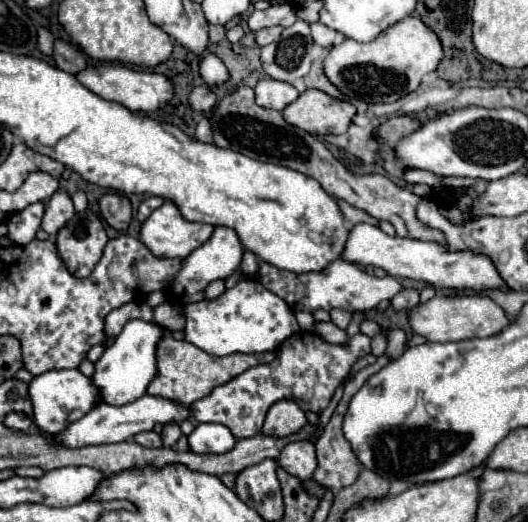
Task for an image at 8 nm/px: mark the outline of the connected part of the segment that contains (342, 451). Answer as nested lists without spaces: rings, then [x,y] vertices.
[[[381,355],[373,365],[369,365],[369,367],[365,367],[365,369],[361,369],[351,381],[347,381],[347,385],[345,385],[345,393],[343,393],[343,397],[341,397],[341,401],[339,401],[339,405],[337,405],[337,409],[335,409],[335,413],[333,413],[333,417],[331,417],[331,421],[325,425],[325,429],[323,429],[323,433],[321,433],[321,437],[315,441],[315,449],[317,449],[317,461],[319,461],[319,465],[317,465],[317,471],[313,473],[313,479],[317,481],[317,483],[321,483],[323,487],[329,487],[329,489],[333,489],[333,493],[339,493],[343,487],[347,487],[347,485],[351,485],[351,483],[355,483],[357,481],[357,477],[359,477],[359,473],[361,473],[361,463],[357,461],[357,457],[355,457],[355,453],[353,453],[353,449],[351,449],[351,445],[347,443],[347,439],[345,439],[345,435],[343,435],[343,417],[345,417],[345,413],[347,413],[347,407],[349,407],[349,401],[351,401],[351,397],[363,387],[363,383],[373,375],[373,373],[377,373],[381,367],[385,367],[389,363],[389,359],[385,357],[385,355]]]

